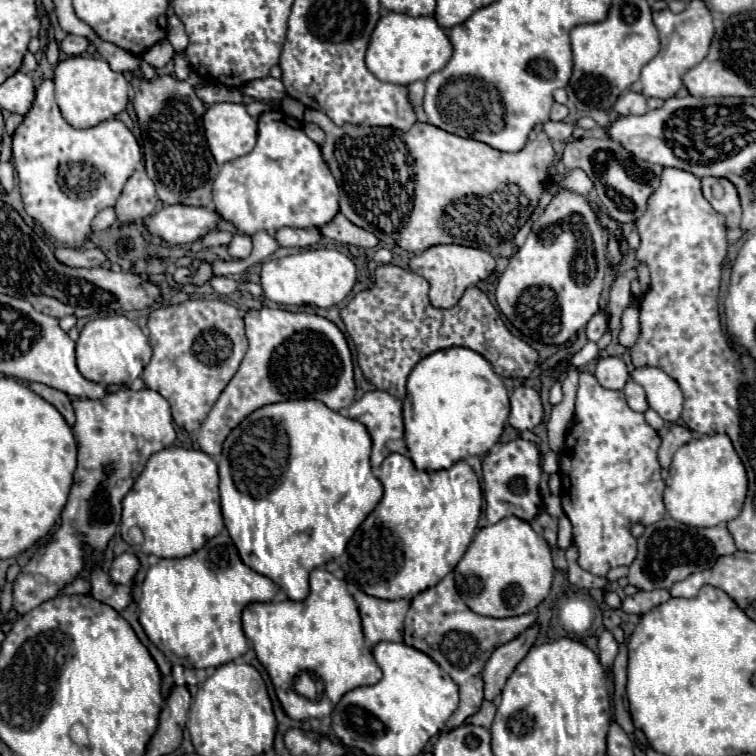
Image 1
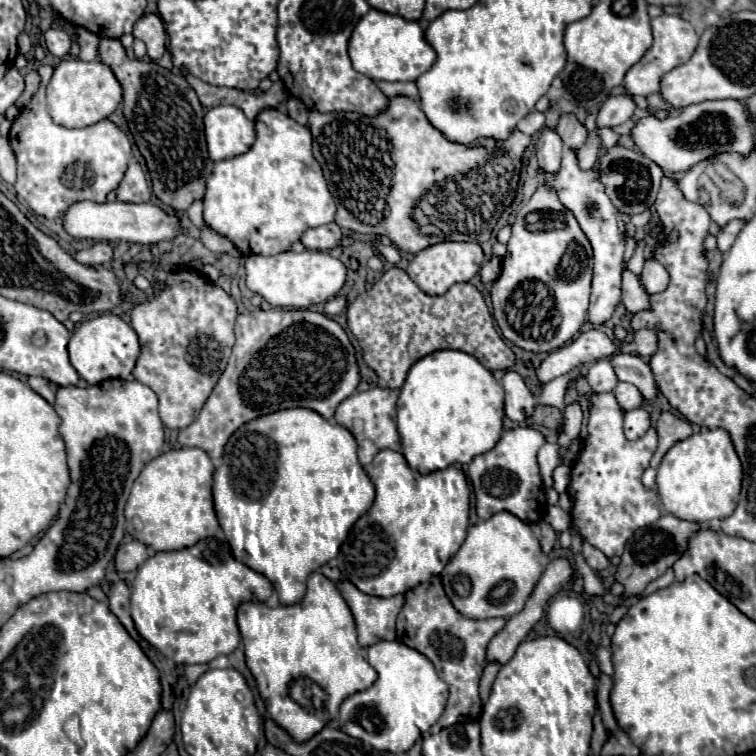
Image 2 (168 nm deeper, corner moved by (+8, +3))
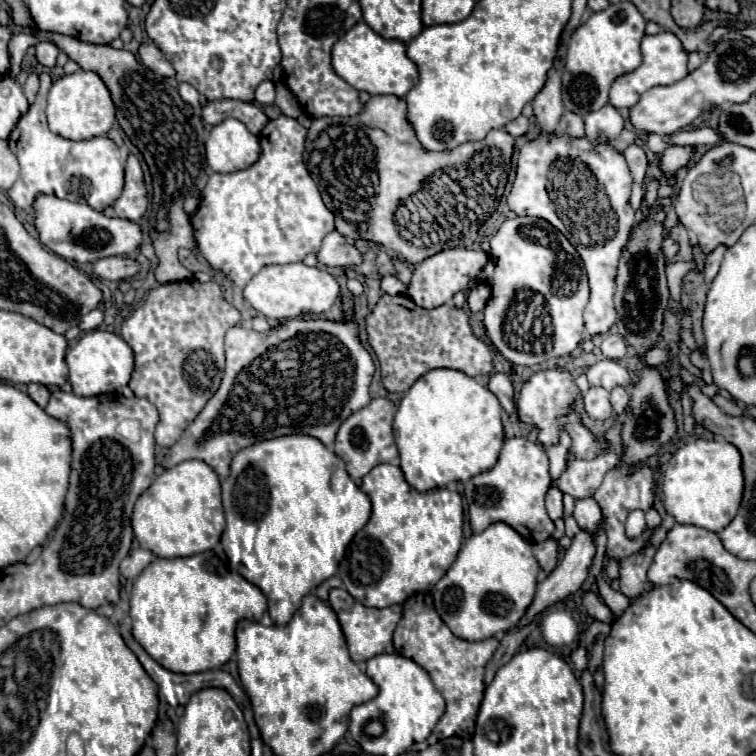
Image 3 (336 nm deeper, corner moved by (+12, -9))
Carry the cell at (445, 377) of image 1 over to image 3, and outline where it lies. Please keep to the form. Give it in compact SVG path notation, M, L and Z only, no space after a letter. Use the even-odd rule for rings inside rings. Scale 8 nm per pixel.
M436 368L420 376L400 400L393 421L393 434L400 452L400 468L406 476L406 482L418 492L426 492L432 488L444 488L448 482L466 482L474 474L492 468L504 444L500 414L502 406L498 404L496 396L484 384L478 384L460 370Z

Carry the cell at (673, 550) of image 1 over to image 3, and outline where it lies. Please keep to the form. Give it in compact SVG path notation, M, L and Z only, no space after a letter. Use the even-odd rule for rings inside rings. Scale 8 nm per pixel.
M660 524L652 534L650 546L646 546L644 550L640 550L640 552L636 552L636 554L632 554L620 562L620 592L624 596L628 596L630 600L638 598L644 592L648 566L650 566L656 550L658 550L658 546L664 542L668 530L670 528L666 524Z

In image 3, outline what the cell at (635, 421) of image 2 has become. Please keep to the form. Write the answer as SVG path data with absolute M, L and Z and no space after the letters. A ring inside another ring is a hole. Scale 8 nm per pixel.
M606 452L592 460L572 458L566 462L566 468L562 470L560 478L552 482L552 486L560 488L562 492L574 498L592 496L600 486L604 474L618 462L620 462L620 456L616 452Z

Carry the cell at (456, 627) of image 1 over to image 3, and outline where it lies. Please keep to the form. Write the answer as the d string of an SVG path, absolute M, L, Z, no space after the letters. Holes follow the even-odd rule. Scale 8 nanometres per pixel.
M428 592L410 596L402 608L404 614L394 632L394 650L400 656L406 656L414 660L418 666L422 666L430 674L436 690L446 700L446 712L438 720L432 734L438 740L450 736L460 736L464 740L470 740L474 736L476 716L484 698L484 668L500 644L498 638L468 642L454 636L450 628L440 620L438 612L434 610L432 596Z

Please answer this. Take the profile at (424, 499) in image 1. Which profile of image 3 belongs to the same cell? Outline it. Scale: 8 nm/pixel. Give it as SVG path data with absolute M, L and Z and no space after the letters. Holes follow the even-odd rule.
M394 464L374 466L362 480L362 490L372 502L372 516L368 524L352 538L344 560L340 562L338 576L344 582L344 588L364 606L386 608L402 604L414 592L432 590L434 584L446 574L446 570L456 560L462 542L462 524L464 508L462 498L456 490L436 488L428 492L418 492L404 480L404 474Z

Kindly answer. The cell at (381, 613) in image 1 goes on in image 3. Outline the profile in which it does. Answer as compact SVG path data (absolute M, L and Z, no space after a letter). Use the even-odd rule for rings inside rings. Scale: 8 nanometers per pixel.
M332 588L328 602L340 620L340 626L342 626L342 632L346 636L348 650L350 650L350 656L354 662L366 662L372 656L378 656L384 652L394 652L392 632L394 632L394 628L402 616L402 606L396 604L396 606L382 608L382 610L368 608L368 606L360 604L358 600L354 600L344 588Z

